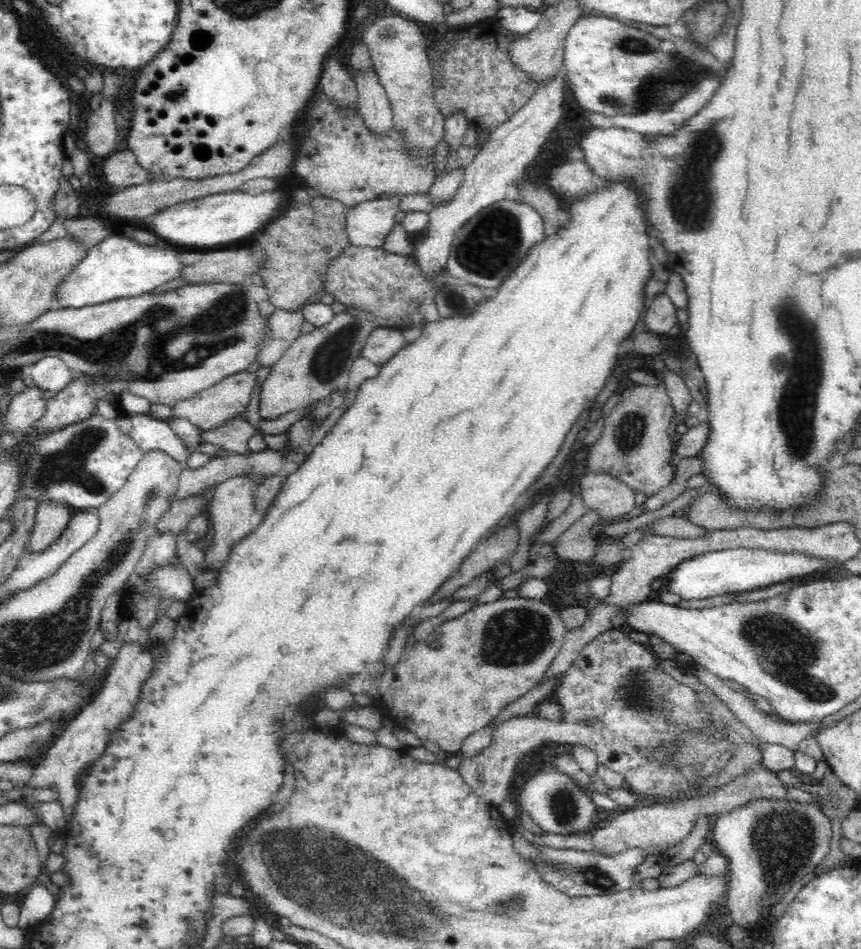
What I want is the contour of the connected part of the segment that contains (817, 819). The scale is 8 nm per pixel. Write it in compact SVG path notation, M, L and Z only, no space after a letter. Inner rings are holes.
M755 799L751 801L746 807L739 807L734 811L730 812L722 812L716 820L714 820L714 835L712 835L712 839L716 840L714 843L714 849L717 852L720 852L724 858L728 859L728 875L730 876L727 896L724 900L724 906L726 906L726 911L728 911L729 918L731 918L731 924L734 926L738 926L738 928L748 927L758 922L759 918L762 918L762 913L770 913L774 908L776 908L776 904L780 904L780 902L784 902L784 896L786 896L786 892L798 882L798 880L802 880L804 876L808 876L826 856L828 856L830 841L832 838L832 829L830 826L830 821L828 817L826 817L826 810L822 810L822 802L818 803L810 803L810 802L797 802L797 800L784 800L784 802L776 802L776 800L770 800L770 802L766 802L766 800Z

